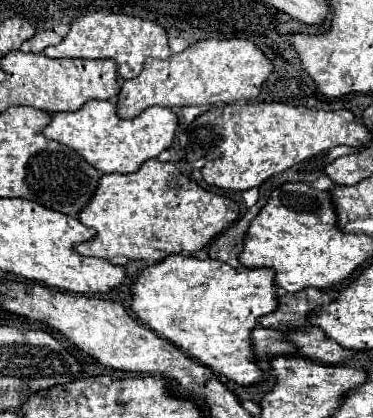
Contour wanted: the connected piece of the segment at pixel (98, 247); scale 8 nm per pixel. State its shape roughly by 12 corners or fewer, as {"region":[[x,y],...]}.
{"region":[[172,162],[104,174],[78,220],[82,256],[162,260],[240,208]]}

